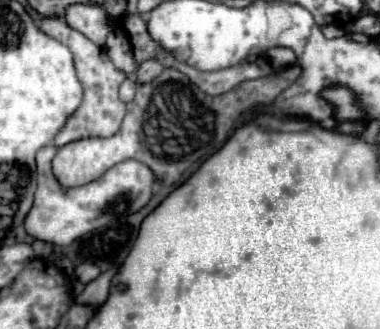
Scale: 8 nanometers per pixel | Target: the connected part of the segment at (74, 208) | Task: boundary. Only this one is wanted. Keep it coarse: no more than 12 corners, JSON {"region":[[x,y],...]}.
{"region":[[50,149],[24,221],[34,239],[66,247],[152,199],[154,171],[136,159],[62,189]]}

